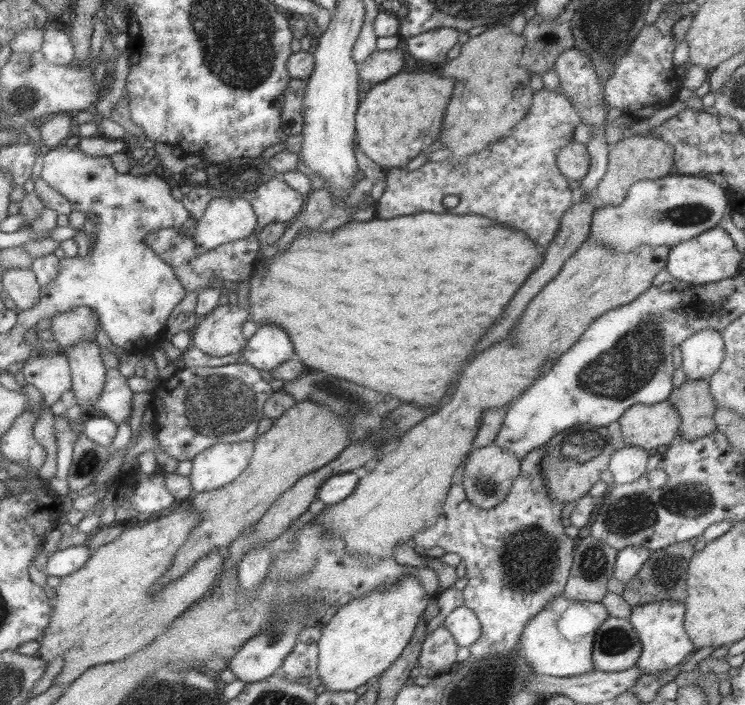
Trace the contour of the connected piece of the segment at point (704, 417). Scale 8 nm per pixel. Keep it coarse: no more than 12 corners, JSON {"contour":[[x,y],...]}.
{"contour":[[685,379],[666,399],[677,435],[693,442],[716,429],[708,379]]}

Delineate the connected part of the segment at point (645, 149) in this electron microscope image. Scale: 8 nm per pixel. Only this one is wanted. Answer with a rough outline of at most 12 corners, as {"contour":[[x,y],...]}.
{"contour":[[627,133],[607,153],[597,206],[617,206],[636,180],[673,171],[673,148]]}

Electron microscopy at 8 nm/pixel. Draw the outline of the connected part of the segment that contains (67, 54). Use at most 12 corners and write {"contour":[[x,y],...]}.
{"contour":[[55,23],[44,27],[40,51],[48,63],[74,57],[69,35]]}

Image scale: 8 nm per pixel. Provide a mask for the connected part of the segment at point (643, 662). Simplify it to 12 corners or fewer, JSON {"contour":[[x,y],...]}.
{"contour":[[684,604],[631,607],[643,674],[670,669],[693,650]]}

